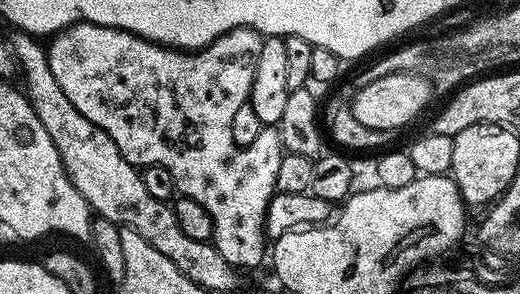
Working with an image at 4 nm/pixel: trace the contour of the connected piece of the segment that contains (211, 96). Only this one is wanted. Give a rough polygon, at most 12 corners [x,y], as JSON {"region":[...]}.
{"region":[[81,23],[46,45],[69,102],[265,264],[285,155],[244,148],[262,32],[180,50]]}

